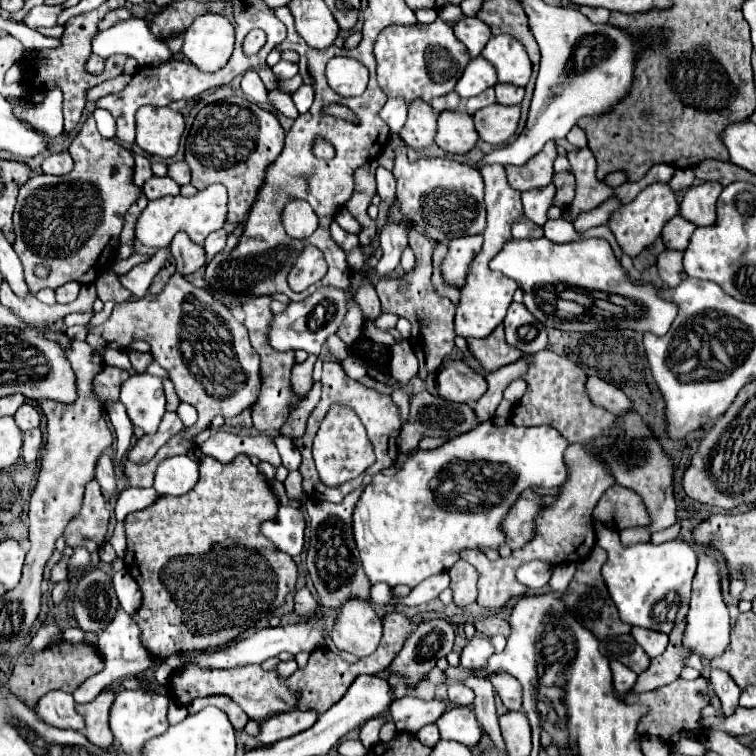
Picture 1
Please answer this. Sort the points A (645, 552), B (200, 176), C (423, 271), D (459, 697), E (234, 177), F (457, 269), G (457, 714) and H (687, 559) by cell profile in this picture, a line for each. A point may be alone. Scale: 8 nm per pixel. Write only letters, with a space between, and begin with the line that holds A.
A H
B E
C
D
F
G

